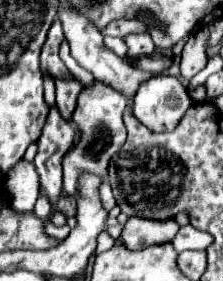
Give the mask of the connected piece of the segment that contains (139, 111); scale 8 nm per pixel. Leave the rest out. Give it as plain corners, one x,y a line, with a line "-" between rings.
153,76
139,86
133,100
133,114
151,132
171,132
191,104
193,100
179,78

